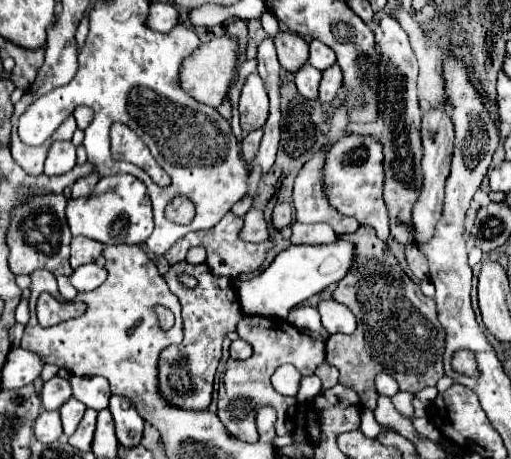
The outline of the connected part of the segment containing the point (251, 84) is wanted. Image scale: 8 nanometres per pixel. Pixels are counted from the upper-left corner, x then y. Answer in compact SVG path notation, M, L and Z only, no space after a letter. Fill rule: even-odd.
M256 72L246 76L246 82L240 92L238 112L240 112L240 124L244 134L262 128L268 118L268 94L262 78Z

